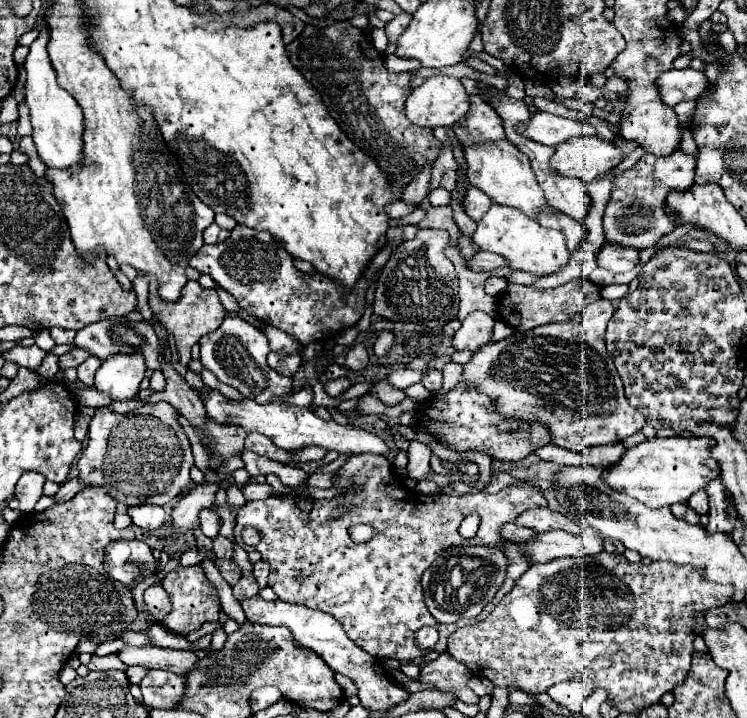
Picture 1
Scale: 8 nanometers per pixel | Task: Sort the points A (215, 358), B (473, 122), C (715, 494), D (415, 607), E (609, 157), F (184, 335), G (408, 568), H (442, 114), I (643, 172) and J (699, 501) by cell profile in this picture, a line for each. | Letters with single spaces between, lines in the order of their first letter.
A
B
C
D G
E
F
H
I
J

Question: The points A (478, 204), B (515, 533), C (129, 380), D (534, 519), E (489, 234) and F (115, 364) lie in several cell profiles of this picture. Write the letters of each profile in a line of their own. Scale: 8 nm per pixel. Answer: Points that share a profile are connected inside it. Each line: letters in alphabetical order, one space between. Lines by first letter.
A
B
C F
D
E

